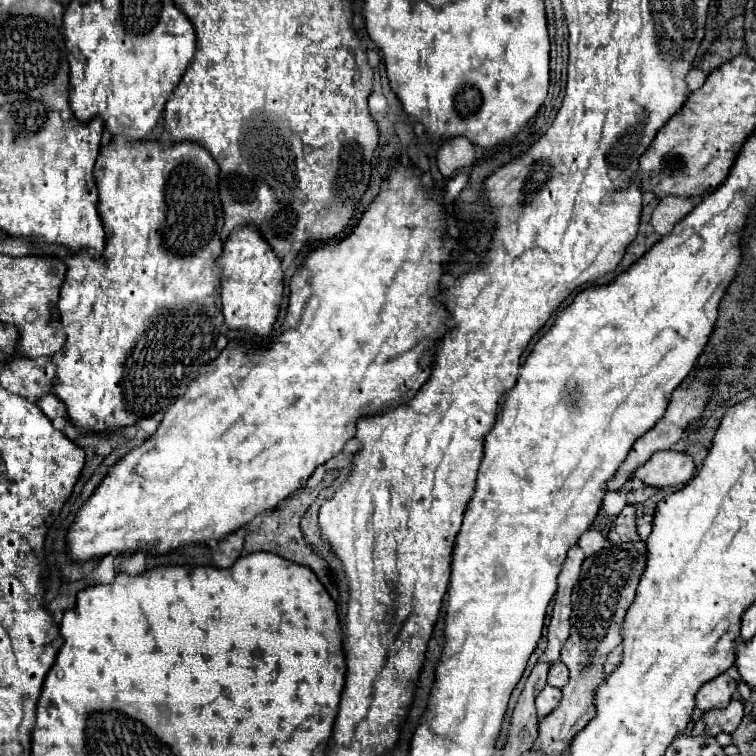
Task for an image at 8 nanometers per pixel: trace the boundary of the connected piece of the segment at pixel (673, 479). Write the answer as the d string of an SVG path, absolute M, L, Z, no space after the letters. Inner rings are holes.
M658 451L650 457L636 473L642 483L652 487L672 487L672 485L686 485L692 479L694 459L682 451Z

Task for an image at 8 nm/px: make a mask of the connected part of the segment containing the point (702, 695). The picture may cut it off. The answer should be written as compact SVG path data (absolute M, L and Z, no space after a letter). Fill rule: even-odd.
M728 673L718 675L716 679L708 681L698 693L696 693L696 707L700 711L710 709L722 709L730 703L732 695L736 693L736 679L732 679Z

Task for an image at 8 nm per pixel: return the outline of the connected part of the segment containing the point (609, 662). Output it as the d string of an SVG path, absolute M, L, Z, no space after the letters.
M616 647L616 649L606 657L606 663L604 663L604 667L602 667L604 675L610 675L610 673L616 669L616 665L620 663L620 657L622 657L622 647Z

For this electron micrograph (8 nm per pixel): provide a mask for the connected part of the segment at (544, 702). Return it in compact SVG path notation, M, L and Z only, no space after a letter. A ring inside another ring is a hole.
M546 685L546 687L540 691L540 695L536 697L536 713L538 713L538 719L540 719L540 721L560 703L560 697L562 697L560 689L550 687L550 685Z

